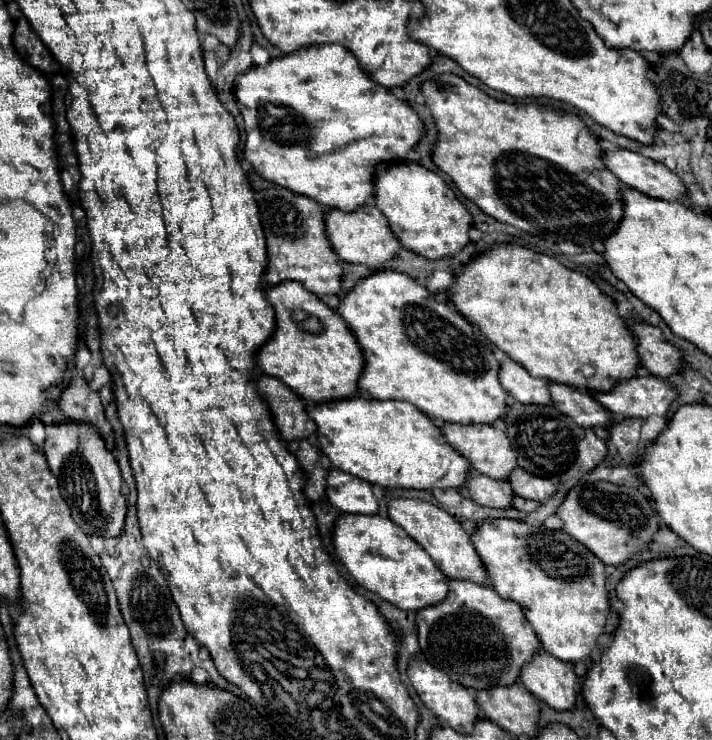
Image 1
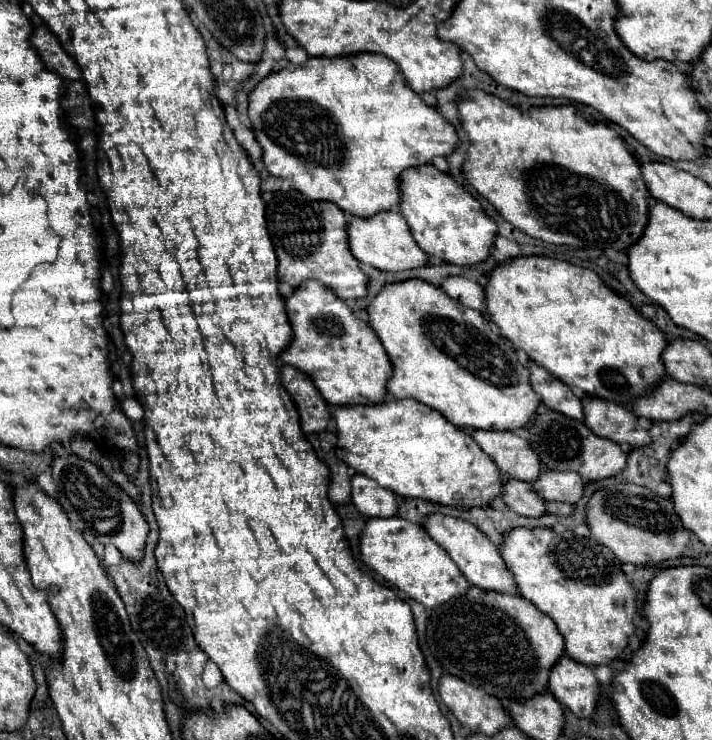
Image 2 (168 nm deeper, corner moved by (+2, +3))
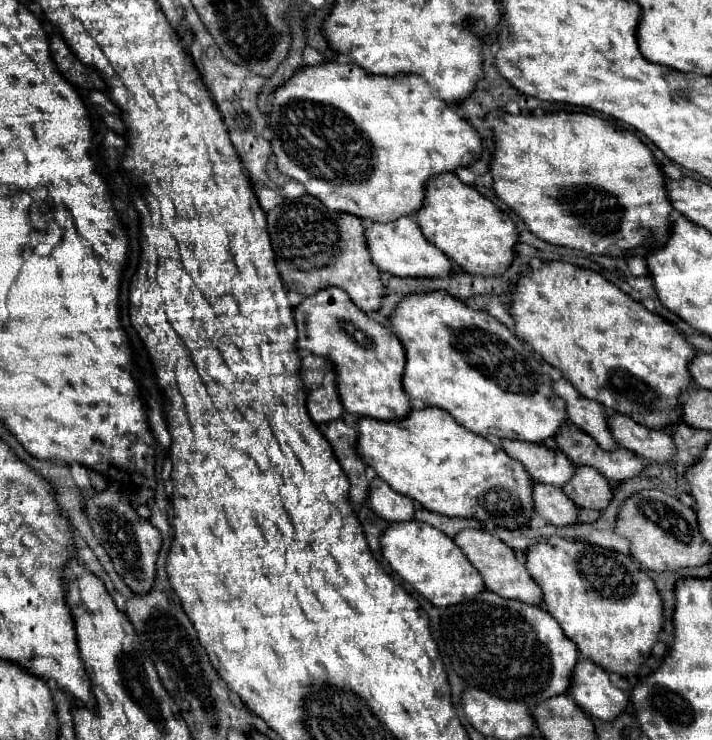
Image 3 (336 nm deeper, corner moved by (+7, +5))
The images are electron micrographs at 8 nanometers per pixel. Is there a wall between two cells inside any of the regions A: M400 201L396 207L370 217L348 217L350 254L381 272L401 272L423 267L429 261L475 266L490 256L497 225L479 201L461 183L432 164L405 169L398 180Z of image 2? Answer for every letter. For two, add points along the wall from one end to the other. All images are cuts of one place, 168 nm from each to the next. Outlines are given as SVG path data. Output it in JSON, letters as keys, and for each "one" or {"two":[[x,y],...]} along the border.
{"A":{"two":[[396,206],[408,227],[412,239],[430,260]]}}

